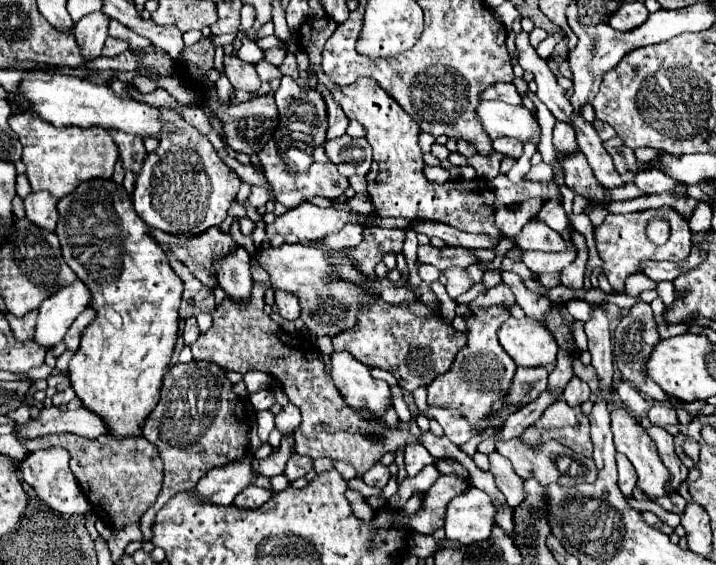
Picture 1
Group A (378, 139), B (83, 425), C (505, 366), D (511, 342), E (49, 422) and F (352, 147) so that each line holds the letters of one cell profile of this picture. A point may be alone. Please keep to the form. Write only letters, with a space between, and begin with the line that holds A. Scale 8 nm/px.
A
B E
C
D
F

